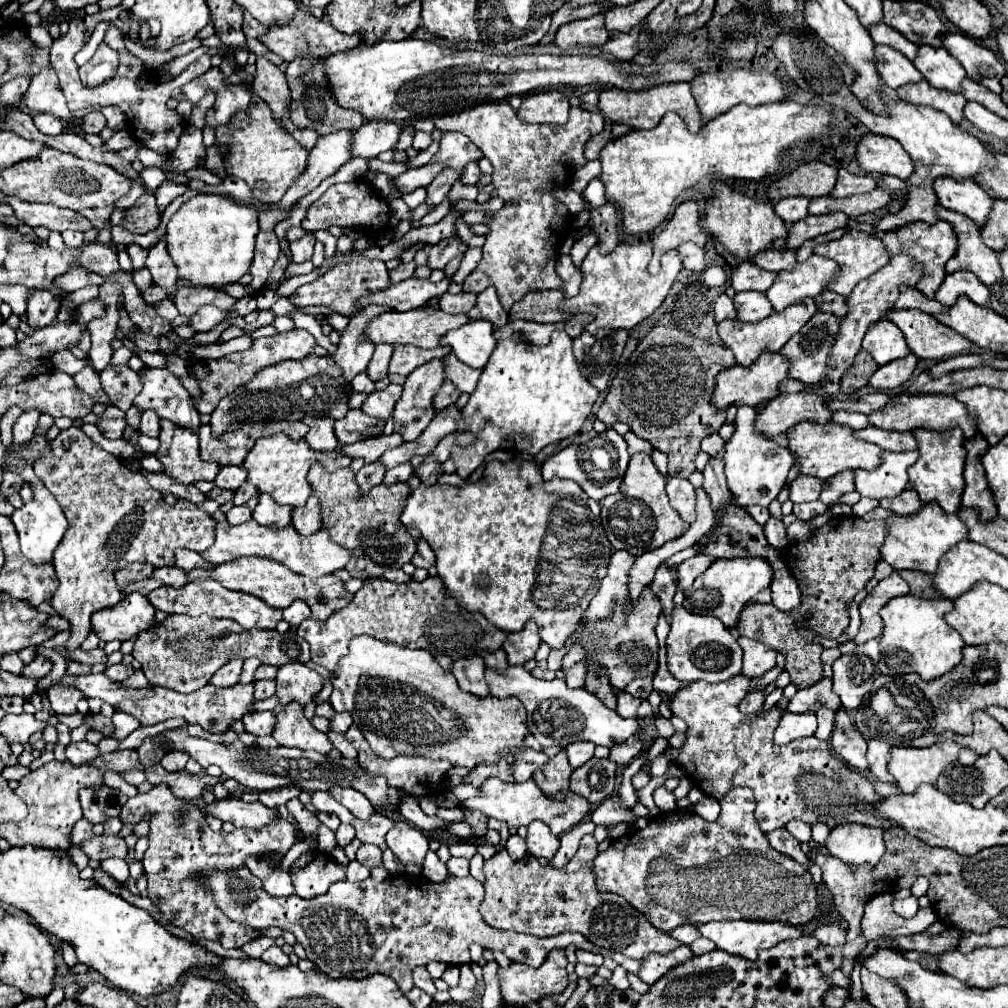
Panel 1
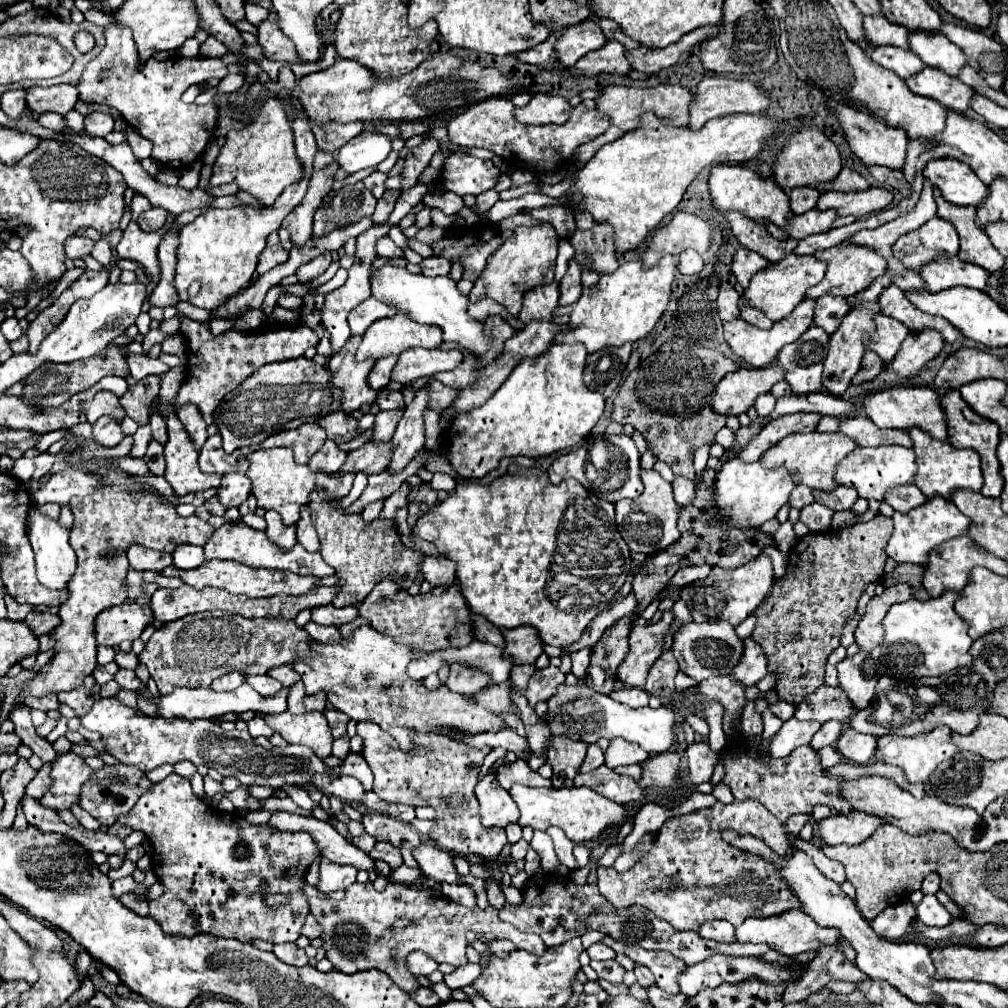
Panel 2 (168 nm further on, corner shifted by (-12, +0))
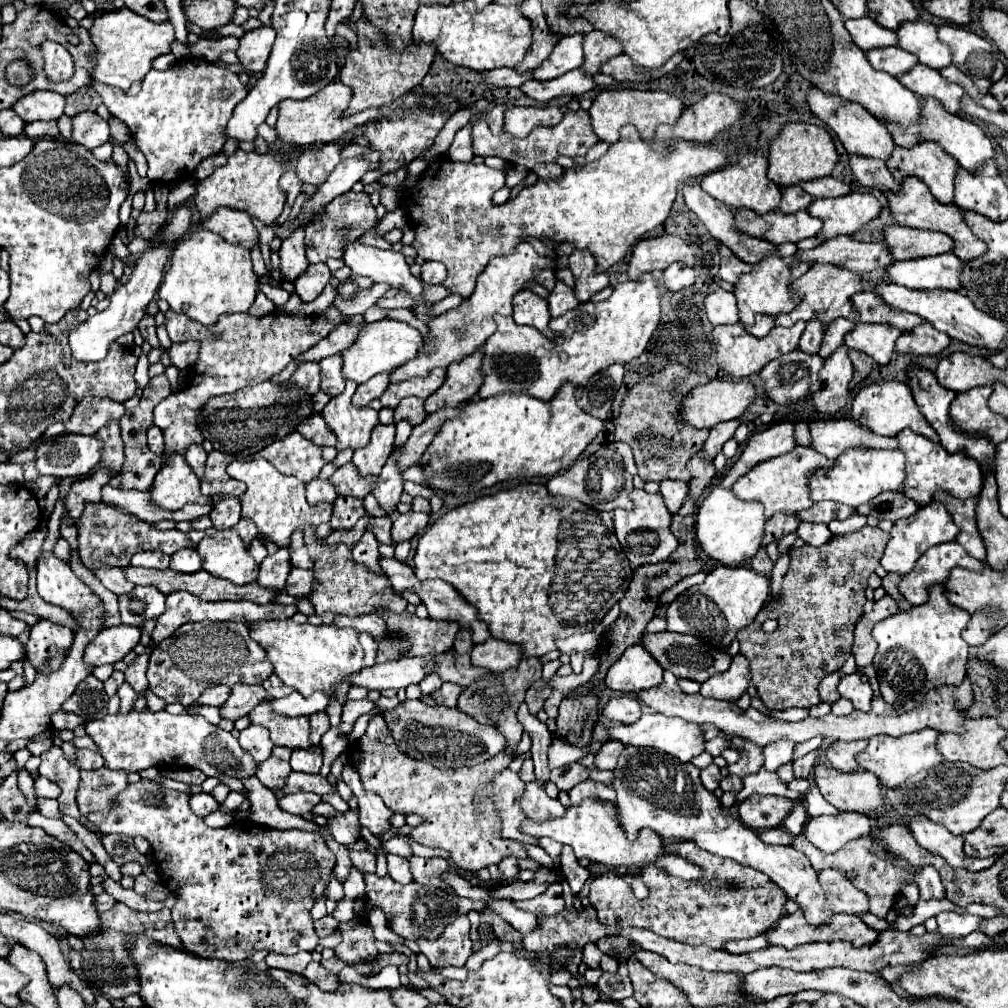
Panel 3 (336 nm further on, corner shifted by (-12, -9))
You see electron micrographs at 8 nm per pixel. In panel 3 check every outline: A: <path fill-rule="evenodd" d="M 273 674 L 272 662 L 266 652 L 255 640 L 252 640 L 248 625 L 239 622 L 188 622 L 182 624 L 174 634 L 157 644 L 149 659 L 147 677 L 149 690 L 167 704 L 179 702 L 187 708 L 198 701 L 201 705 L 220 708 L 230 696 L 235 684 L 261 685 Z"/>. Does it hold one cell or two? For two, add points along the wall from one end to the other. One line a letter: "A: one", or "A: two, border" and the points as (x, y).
A: two, border (230, 689), (222, 684), (207, 687), (197, 697), (198, 700)

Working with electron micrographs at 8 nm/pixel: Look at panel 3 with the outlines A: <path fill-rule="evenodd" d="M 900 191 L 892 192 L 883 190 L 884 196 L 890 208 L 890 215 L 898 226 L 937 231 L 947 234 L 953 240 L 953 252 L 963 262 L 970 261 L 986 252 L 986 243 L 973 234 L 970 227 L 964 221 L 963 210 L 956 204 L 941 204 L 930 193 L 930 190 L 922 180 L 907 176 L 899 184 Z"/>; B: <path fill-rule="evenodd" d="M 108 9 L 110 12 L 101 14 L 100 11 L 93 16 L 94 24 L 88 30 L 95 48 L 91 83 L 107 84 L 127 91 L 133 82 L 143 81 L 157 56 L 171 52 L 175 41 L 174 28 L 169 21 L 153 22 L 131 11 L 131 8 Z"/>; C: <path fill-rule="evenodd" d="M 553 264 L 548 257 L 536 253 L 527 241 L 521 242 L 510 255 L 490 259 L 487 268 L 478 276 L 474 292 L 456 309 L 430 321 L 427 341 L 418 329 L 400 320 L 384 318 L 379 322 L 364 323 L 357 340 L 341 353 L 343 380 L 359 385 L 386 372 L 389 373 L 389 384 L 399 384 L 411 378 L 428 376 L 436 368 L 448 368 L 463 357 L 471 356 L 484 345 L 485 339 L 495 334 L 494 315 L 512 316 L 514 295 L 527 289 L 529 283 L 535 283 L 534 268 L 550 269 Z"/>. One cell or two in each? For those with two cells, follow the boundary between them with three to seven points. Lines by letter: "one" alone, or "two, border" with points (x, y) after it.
A: one
B: one
C: two, border (425, 341), (414, 357), (395, 367), (389, 373)

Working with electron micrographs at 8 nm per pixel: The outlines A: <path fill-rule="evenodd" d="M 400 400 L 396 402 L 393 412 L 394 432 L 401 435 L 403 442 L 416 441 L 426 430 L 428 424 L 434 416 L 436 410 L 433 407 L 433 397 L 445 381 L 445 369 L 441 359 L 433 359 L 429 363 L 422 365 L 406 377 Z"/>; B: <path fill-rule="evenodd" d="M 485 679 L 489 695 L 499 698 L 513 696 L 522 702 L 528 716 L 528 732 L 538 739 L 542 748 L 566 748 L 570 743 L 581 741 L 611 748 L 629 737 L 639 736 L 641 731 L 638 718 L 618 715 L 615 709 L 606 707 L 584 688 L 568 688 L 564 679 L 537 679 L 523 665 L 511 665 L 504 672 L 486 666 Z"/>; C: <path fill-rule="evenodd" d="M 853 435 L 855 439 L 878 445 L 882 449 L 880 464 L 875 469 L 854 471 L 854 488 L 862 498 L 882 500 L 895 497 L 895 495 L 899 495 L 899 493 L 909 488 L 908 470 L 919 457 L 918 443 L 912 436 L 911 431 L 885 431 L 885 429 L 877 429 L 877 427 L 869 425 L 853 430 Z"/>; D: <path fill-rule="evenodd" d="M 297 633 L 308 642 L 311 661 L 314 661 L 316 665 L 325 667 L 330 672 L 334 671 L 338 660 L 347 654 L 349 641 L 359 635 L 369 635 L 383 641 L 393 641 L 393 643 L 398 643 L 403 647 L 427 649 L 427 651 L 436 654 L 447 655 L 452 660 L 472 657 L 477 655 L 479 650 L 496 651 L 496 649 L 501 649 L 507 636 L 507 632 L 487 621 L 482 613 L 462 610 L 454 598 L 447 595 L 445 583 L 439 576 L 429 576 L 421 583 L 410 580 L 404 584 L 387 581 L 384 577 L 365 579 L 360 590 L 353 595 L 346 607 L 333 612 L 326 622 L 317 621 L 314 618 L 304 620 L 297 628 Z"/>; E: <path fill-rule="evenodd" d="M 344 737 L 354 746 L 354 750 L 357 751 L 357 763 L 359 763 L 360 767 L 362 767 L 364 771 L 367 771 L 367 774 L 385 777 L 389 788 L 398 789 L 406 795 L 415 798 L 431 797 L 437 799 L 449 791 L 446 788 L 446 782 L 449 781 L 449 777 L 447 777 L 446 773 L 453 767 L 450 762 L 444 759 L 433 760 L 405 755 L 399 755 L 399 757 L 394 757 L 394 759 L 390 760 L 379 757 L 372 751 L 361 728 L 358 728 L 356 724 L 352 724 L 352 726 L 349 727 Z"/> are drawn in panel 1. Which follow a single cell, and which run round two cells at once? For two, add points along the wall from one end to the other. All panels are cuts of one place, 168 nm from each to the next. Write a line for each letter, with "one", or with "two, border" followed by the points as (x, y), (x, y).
A: one
B: one
C: two, border (882, 450), (899, 450), (916, 450)
D: one
E: one

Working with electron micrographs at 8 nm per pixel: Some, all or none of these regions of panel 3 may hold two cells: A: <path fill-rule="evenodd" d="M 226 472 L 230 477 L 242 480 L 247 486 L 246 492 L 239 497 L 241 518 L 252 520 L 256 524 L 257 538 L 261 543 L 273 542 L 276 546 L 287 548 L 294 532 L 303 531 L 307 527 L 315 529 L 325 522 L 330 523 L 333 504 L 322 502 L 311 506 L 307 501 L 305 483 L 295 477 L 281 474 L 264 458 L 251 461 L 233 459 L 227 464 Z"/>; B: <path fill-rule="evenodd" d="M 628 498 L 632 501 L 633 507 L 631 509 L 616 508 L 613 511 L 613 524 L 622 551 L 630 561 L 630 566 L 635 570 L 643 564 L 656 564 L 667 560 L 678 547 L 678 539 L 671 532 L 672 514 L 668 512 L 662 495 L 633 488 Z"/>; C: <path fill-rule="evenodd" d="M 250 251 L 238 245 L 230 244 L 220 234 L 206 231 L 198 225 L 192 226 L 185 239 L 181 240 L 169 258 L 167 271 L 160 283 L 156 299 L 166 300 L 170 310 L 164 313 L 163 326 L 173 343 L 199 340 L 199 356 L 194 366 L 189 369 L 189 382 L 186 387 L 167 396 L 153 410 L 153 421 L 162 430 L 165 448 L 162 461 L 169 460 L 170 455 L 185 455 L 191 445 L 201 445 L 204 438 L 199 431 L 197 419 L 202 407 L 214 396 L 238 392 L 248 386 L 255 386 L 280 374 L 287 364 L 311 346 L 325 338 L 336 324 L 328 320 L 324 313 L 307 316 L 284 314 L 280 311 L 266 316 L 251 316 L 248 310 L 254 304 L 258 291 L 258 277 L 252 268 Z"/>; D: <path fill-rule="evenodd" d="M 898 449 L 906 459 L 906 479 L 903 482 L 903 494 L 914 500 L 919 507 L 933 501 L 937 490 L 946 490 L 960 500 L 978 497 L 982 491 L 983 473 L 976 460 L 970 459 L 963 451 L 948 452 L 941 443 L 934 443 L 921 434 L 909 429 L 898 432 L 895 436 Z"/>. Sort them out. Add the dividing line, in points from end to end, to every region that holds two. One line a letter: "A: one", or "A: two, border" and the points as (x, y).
A: one
B: one
C: two, border (170, 309), (205, 325), (215, 323), (222, 313), (247, 313)
D: one

